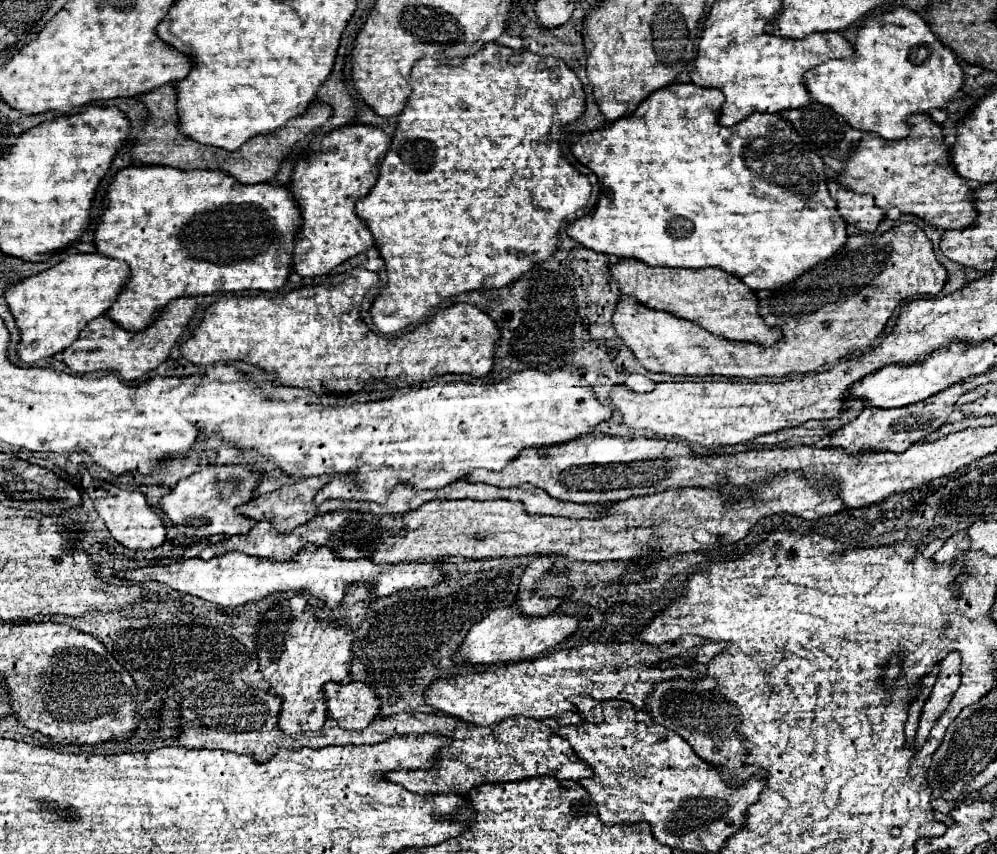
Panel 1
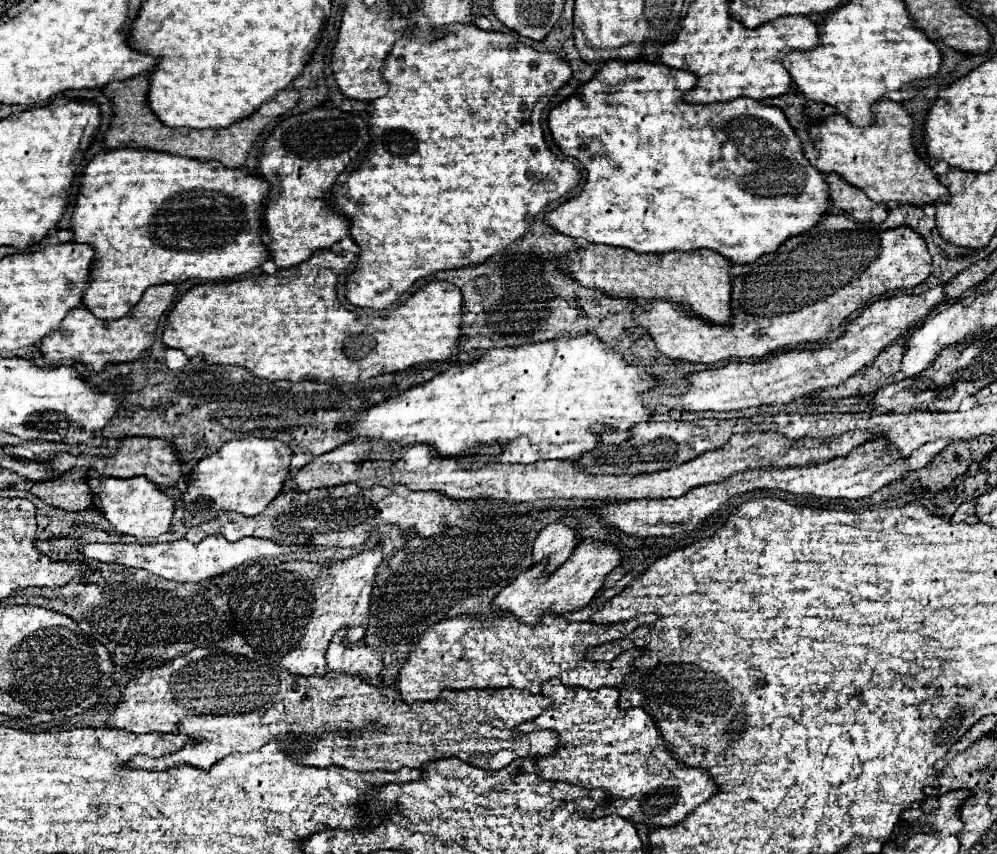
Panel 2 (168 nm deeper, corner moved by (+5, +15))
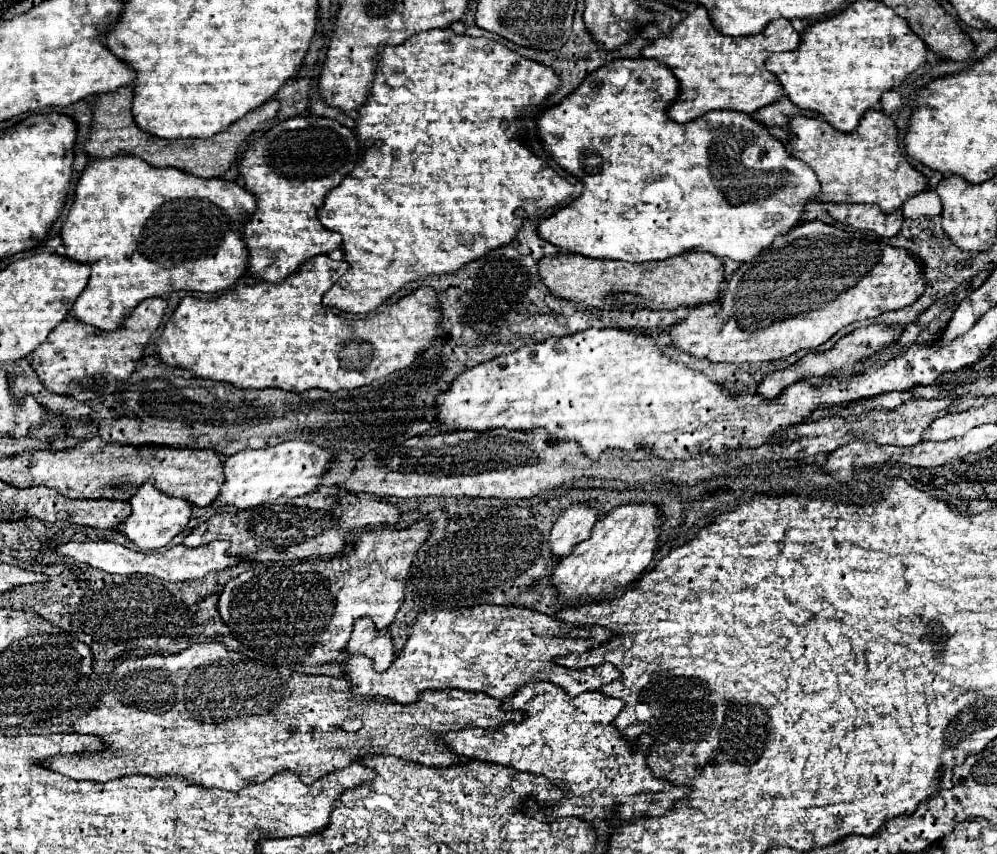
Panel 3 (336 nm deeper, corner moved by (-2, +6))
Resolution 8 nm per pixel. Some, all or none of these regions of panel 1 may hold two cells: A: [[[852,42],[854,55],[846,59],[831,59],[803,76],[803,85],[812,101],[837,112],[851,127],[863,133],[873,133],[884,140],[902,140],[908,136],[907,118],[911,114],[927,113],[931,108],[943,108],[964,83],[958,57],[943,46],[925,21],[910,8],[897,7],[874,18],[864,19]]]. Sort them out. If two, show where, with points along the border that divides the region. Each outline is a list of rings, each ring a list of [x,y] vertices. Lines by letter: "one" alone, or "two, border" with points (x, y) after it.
A: one

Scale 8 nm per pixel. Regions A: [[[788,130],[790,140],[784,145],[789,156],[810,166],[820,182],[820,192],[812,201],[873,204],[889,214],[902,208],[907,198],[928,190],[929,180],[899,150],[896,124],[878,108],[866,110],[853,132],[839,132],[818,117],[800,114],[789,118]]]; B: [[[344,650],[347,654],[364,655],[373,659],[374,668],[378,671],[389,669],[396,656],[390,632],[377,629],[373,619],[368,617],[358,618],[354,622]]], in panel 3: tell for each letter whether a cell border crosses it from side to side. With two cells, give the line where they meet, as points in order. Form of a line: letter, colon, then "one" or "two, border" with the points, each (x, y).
A: one
B: one

